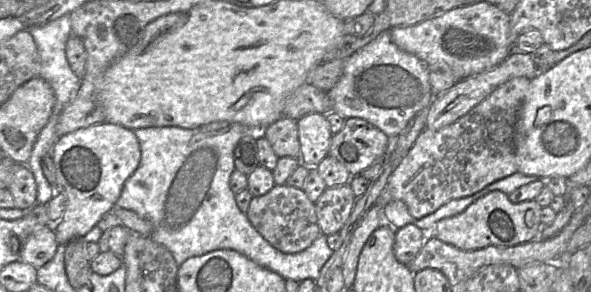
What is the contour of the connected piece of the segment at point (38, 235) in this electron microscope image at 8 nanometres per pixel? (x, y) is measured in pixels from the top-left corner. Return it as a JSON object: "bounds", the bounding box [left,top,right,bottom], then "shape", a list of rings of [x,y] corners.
{"bounds":[19,225,58,269],"shape":[[[53,225],[44,226],[28,237],[24,247],[20,243],[19,261],[38,269],[54,257],[58,245]]]}

